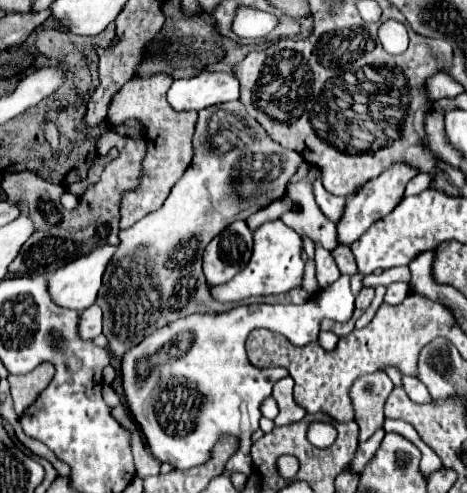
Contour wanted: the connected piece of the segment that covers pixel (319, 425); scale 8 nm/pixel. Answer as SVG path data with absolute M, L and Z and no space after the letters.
M311 422L307 428L307 440L317 446L317 448L325 448L329 446L337 436L337 430L333 428L333 424L327 422Z

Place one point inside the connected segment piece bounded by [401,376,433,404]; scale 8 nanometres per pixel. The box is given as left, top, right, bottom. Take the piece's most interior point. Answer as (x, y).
(415, 390)

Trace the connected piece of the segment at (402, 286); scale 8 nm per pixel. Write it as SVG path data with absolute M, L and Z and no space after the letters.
M393 282L387 286L387 292L385 292L385 302L387 304L399 304L403 302L403 298L407 296L407 290L409 286L405 282Z

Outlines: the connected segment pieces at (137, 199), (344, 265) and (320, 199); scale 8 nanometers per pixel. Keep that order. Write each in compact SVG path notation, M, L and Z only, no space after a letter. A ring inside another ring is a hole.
M162 73L149 78L134 77L115 94L111 102L109 120L119 122L123 118L137 118L145 124L147 142L147 154L143 158L143 174L139 176L139 186L127 190L121 198L121 228L129 228L149 212L161 208L173 184L183 176L187 166L191 166L197 112L177 112L169 106L165 94L172 82L173 78Z
M339 244L339 246L333 250L333 258L335 258L335 262L337 262L337 266L339 266L341 274L349 274L349 276L353 276L353 274L355 274L357 266L355 266L355 258L353 258L353 254L351 254L351 248L349 248L349 246Z
M321 180L315 182L315 198L317 198L317 206L321 208L321 212L335 224L339 224L339 220L343 218L343 210L347 204L345 196L333 196L329 194L323 186Z

